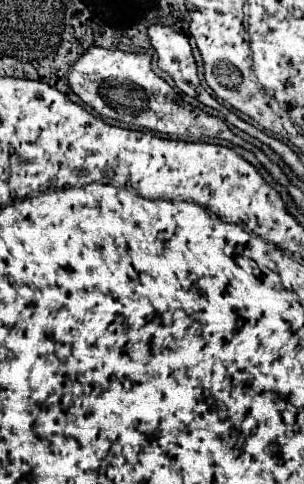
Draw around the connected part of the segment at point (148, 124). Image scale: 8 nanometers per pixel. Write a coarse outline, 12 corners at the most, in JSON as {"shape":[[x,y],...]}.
{"shape":[[90,47],[72,91],[102,117],[174,139],[244,143],[178,105],[146,53]]}

